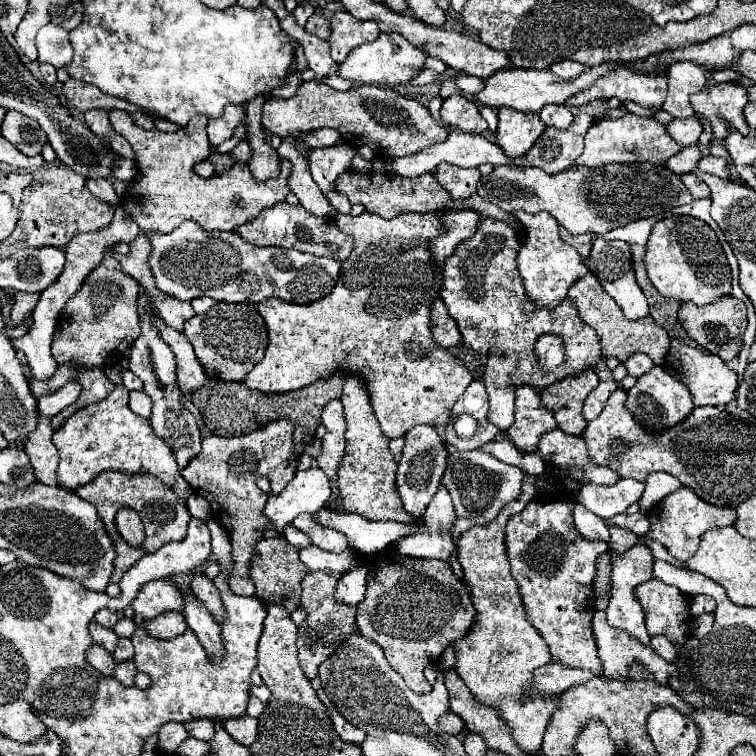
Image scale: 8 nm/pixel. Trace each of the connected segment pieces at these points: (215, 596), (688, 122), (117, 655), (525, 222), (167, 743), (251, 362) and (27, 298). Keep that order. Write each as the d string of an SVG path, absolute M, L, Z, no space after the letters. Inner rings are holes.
M194 572L190 586L192 586L192 592L206 604L208 612L210 612L218 622L222 622L226 610L224 610L224 604L222 604L222 600L220 600L220 592L218 592L218 588L214 586L214 582L212 582L204 572Z
M676 118L668 124L668 132L670 136L682 144L682 146L692 146L692 144L698 144L698 138L702 134L702 124L698 118Z
M120 638L114 650L114 660L124 662L124 660L132 660L132 656L134 656L134 650L128 650L128 638Z
M524 210L512 212L516 220L522 224L518 230L518 240L520 240L520 250L516 256L516 264L520 270L520 276L524 278L524 286L528 296L538 302L544 308L554 308L566 298L566 292L574 280L580 280L584 274L588 274L586 262L580 258L580 254L564 244L558 236L558 222L548 214L548 212L538 212L538 214L528 214Z
M166 722L166 724L160 728L158 736L160 736L158 748L160 748L162 752L174 752L174 750L188 738L188 732L186 732L184 724L180 724L180 722Z
M214 304L206 314L194 316L184 326L184 336L194 346L204 372L214 380L242 382L246 374L262 360L268 344L268 330L252 304Z
M16 292L14 296L16 296L16 300L14 300L14 308L12 308L12 320L14 320L16 324L20 324L20 322L24 320L24 316L30 314L30 312L36 308L40 294Z

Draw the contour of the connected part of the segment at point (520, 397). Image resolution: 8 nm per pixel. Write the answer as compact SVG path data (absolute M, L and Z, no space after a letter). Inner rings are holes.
M532 386L516 388L516 420L506 430L508 440L520 452L534 452L542 434L558 428L554 414L540 402L540 390Z

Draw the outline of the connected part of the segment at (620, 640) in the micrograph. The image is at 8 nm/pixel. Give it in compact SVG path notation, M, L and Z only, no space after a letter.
M596 610L594 618L592 618L592 634L598 646L598 656L602 660L602 668L604 668L604 676L608 678L620 678L620 680L628 680L628 666L632 662L640 662L646 670L650 670L654 674L654 680L658 684L666 684L668 676L674 674L676 676L676 664L666 662L662 656L658 656L650 646L640 644L640 640L634 640L634 636L628 636L628 632L620 630L620 628L612 628L606 622L606 612L604 610Z

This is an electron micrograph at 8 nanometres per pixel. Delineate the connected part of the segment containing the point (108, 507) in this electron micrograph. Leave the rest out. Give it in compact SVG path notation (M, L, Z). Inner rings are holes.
M102 472L100 476L96 476L92 482L80 486L78 490L74 490L80 498L84 498L86 502L94 504L98 508L98 516L102 518L106 532L110 534L114 546L116 546L116 560L114 560L114 574L112 574L112 582L118 584L122 574L142 556L152 554L156 550L160 550L164 544L168 542L176 542L182 540L186 536L186 528L190 522L190 512L186 508L186 502L180 500L174 490L166 484L162 484L160 478L146 474L146 472L134 472L134 474L124 474L124 472ZM120 508L132 508L138 514L142 514L142 524L146 530L146 538L142 542L142 546L134 548L130 544L126 544L126 540L118 534L116 524L114 524L114 516Z

